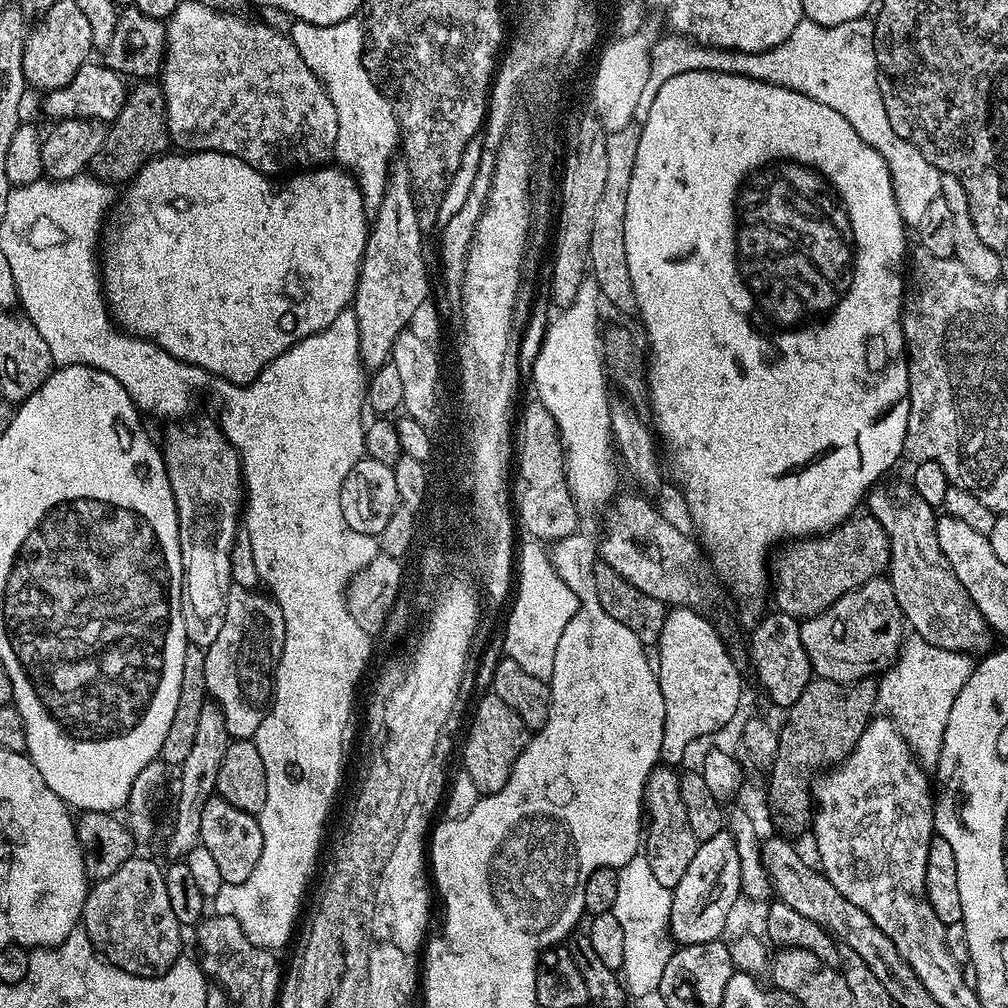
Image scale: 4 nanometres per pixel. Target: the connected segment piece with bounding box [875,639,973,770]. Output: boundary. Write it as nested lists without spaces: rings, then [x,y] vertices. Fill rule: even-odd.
[[[917,639],[905,664],[897,663],[883,673],[880,688],[875,689],[877,705],[885,708],[901,736],[908,742],[917,761],[928,770],[939,765],[940,747],[956,695],[972,675],[969,657],[951,648],[935,648],[925,640]],[[900,664],[900,665],[899,665]],[[897,667],[897,668],[896,668]]]

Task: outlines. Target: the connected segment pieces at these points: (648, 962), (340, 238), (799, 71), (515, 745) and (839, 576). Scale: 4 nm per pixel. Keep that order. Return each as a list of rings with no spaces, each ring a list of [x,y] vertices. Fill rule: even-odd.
[[[636,858],[619,869],[616,876],[617,898],[613,902],[612,915],[618,918],[624,935],[624,963],[622,965],[622,981],[627,989],[627,995],[648,996],[659,993],[660,979],[662,978],[662,956],[660,952],[660,939],[669,931],[669,916],[671,914],[672,892],[658,878],[654,878],[654,870],[650,870],[647,859]]]
[[[190,152],[187,154],[176,154],[180,156],[172,156],[173,154],[165,154],[156,156],[146,166],[142,166],[142,170],[137,176],[132,177],[127,185],[128,197],[124,200],[124,213],[120,216],[120,229],[116,232],[116,241],[108,248],[108,253],[102,256],[102,291],[105,301],[108,305],[109,312],[112,313],[112,319],[123,331],[142,340],[149,340],[151,344],[158,345],[162,350],[169,352],[174,358],[178,358],[187,364],[194,364],[202,371],[208,373],[209,377],[216,378],[221,376],[227,383],[232,386],[243,386],[251,384],[255,380],[257,374],[264,369],[274,358],[278,358],[286,350],[290,350],[298,342],[302,342],[308,336],[314,336],[317,332],[321,332],[326,326],[330,326],[330,322],[334,322],[334,318],[338,318],[338,314],[342,314],[351,305],[356,294],[356,283],[360,277],[360,259],[364,257],[364,247],[368,241],[370,231],[370,216],[364,207],[364,199],[360,193],[360,187],[356,184],[356,179],[352,173],[339,166],[316,166],[311,170],[301,171],[301,176],[292,176],[289,180],[284,180],[281,184],[275,184],[275,179],[269,178],[265,173],[260,172],[256,168],[251,168],[246,162],[242,162],[242,158],[234,158],[230,154],[222,154],[221,152]]]
[[[867,15],[834,26],[822,26],[818,22],[805,18],[800,21],[798,26],[794,26],[794,34],[790,34],[790,38],[786,38],[778,46],[767,48],[765,52],[731,52],[701,46],[679,34],[667,35],[662,38],[660,36],[652,45],[649,78],[642,89],[642,94],[639,95],[634,119],[637,125],[643,126],[646,122],[646,118],[650,114],[650,106],[654,102],[662,82],[683,72],[739,72],[742,76],[753,76],[756,80],[765,80],[767,84],[777,84],[779,88],[793,88],[803,96],[809,96],[830,106],[830,110],[838,110],[838,114],[842,114],[842,118],[846,118],[846,122],[850,122],[850,126],[854,126],[858,138],[862,138],[862,142],[866,142],[866,146],[870,146],[874,150],[878,150],[878,154],[882,154],[886,166],[890,170],[890,178],[900,213],[909,229],[919,229],[930,210],[930,202],[941,199],[941,172],[925,158],[922,150],[918,150],[905,137],[894,134],[894,126],[890,126],[890,118],[886,115],[886,106],[882,102],[882,94],[876,81],[876,25]]]
[[[495,698],[484,700],[476,708],[476,717],[472,720],[468,741],[464,744],[463,771],[468,772],[481,793],[497,792],[508,780],[516,759],[529,739],[530,732],[523,716],[519,716],[506,702]]]
[[[845,522],[829,531],[827,534],[816,534],[811,538],[800,538],[794,543],[791,543],[784,552],[784,556],[780,557],[776,564],[774,562],[774,588],[776,584],[776,608],[784,612],[787,616],[794,616],[797,618],[807,618],[818,615],[819,612],[826,610],[827,607],[842,598],[848,591],[862,586],[868,580],[877,579],[878,574],[883,573],[888,567],[888,561],[892,559],[892,544],[888,541],[888,535],[883,526],[879,522],[873,523],[873,528],[868,529],[864,524],[852,524],[853,522]]]

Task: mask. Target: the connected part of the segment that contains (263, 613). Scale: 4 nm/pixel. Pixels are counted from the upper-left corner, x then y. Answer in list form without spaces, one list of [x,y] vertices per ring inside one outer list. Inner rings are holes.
[[[229,588],[226,622],[222,622],[218,638],[214,638],[204,653],[204,677],[208,693],[224,711],[229,737],[255,737],[274,695],[274,677],[283,645],[282,610],[271,595],[251,588]]]

